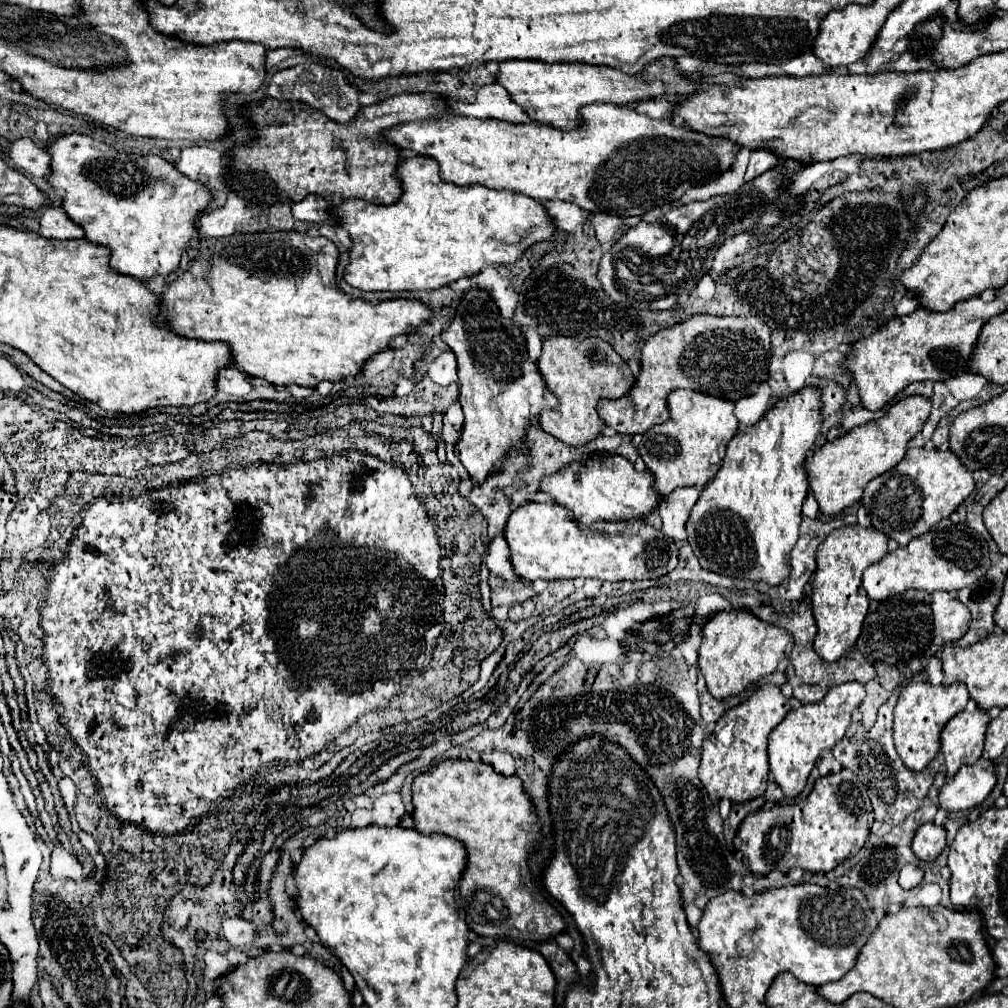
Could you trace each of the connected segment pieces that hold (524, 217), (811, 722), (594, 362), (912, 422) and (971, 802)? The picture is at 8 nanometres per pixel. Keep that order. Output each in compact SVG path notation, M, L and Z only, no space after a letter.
M404 158L398 166L398 176L402 180L404 194L396 204L376 206L364 200L346 200L342 202L342 206L334 208L342 222L340 226L348 230L354 240L354 246L350 250L350 264L344 272L344 278L358 290L436 290L448 286L450 282L456 282L458 278L474 276L484 266L514 264L528 248L552 238L558 230L546 208L534 198L506 190L490 190L482 184L456 186L452 182L442 182L438 174L438 162L434 162L434 158Z
M846 682L846 684L834 686L828 690L822 702L790 710L786 718L770 732L770 746L768 746L770 770L774 774L774 780L778 782L778 786L788 798L798 796L804 790L810 770L814 768L820 754L824 750L830 750L838 740L842 740L850 724L852 712L862 704L864 696L866 696L866 690L858 682Z
M550 336L542 344L542 358L538 370L548 390L558 398L558 408L540 414L540 426L568 446L584 446L600 436L606 426L596 412L598 400L616 400L630 392L634 374L628 364L614 352L614 348L600 338L570 338Z
M926 396L902 398L880 420L852 428L838 440L826 442L820 450L816 450L806 460L806 472L810 490L820 504L820 512L828 516L842 512L862 498L864 488L872 478L878 478L886 470L894 468L894 464L904 458L908 442L922 430L926 418L930 416L930 406L932 400Z
M980 758L972 766L962 766L956 776L946 780L938 794L938 806L946 812L974 808L992 792L994 784L994 764L986 758Z

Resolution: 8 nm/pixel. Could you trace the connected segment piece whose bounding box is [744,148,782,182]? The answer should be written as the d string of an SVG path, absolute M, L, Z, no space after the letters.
M752 150L752 156L750 156L750 164L748 164L748 172L746 172L746 182L748 180L754 180L756 176L764 174L766 170L774 168L778 162L780 162L782 156L776 156L772 150Z

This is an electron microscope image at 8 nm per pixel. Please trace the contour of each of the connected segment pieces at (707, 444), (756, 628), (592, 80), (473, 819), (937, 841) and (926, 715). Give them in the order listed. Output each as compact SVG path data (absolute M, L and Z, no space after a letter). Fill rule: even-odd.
M674 390L668 396L668 406L670 420L644 432L638 454L654 474L654 486L660 494L670 494L682 486L706 486L722 466L726 444L738 432L734 404L694 390ZM712 454L716 454L716 464L710 464Z
M746 606L716 612L702 630L700 644L700 672L706 678L708 690L714 698L722 700L742 692L746 686L756 684L762 676L772 674L780 660L790 658L792 636L772 624L762 622Z
M658 58L650 62L640 74L630 76L618 68L610 66L590 66L582 62L558 62L544 64L538 60L506 60L500 64L496 76L510 98L522 106L522 110L542 124L550 124L558 130L574 130L580 124L580 108L594 102L612 102L612 104L632 104L640 100L650 100L666 92L680 96L690 94L690 80L676 68L676 60Z
M444 760L414 780L412 800L418 832L458 838L468 850L460 900L468 912L470 930L478 936L508 936L526 942L544 942L566 930L562 914L540 894L528 868L542 828L518 776L502 776L482 760Z
M922 824L916 830L912 850L924 862L934 862L946 846L946 830L936 824Z
M910 682L898 698L894 710L894 744L902 762L918 772L924 770L940 750L940 732L946 722L964 710L970 694L964 684L934 686L930 682Z

